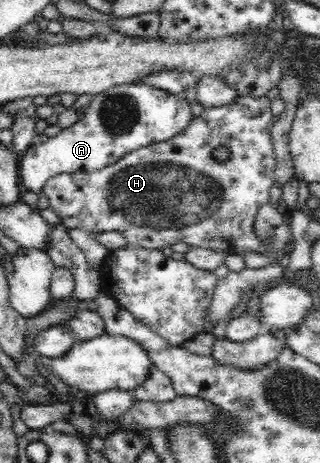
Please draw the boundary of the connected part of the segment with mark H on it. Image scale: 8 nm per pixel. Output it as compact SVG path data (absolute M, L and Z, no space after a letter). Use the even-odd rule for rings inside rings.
M244 96L236 97L228 105L222 105L222 107L204 108L200 116L193 117L186 126L186 129L182 133L177 133L170 141L156 143L156 145L150 145L149 147L126 154L120 158L120 161L114 162L112 165L106 166L101 170L73 174L56 174L43 187L44 195L49 200L48 209L52 209L59 218L60 224L67 230L84 229L90 233L116 231L124 235L126 244L142 246L142 248L147 250L162 250L176 243L187 243L188 245L193 245L193 247L206 248L216 252L226 252L227 254L242 255L244 249L246 251L258 251L258 249L262 249L262 244L260 244L260 240L256 238L254 233L255 215L257 214L257 209L260 209L262 204L267 203L268 193L270 193L271 187L276 182L274 174L274 171L276 171L276 155L274 154L275 149L270 133L270 129L274 125L274 114L272 114L272 109L270 108L270 100L267 96L259 98ZM219 146L224 146L232 152L231 158L227 162L218 162L218 160L210 156L213 150Z

